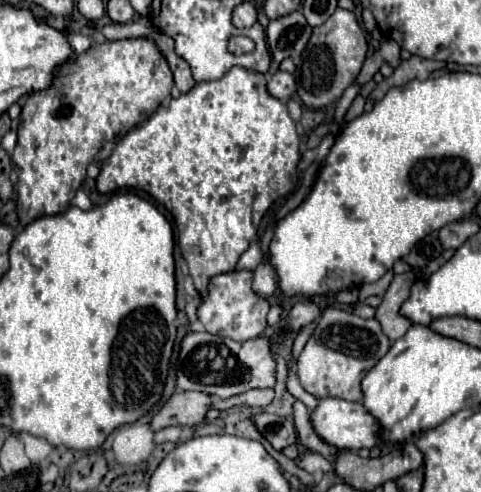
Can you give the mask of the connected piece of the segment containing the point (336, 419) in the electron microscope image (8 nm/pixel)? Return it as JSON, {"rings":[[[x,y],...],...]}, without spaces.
{"rings":[[[319,398],[317,406],[309,412],[309,420],[311,420],[315,434],[323,442],[327,442],[335,448],[359,450],[359,448],[373,448],[379,444],[379,424],[363,408],[361,402],[347,402],[341,398]]]}

